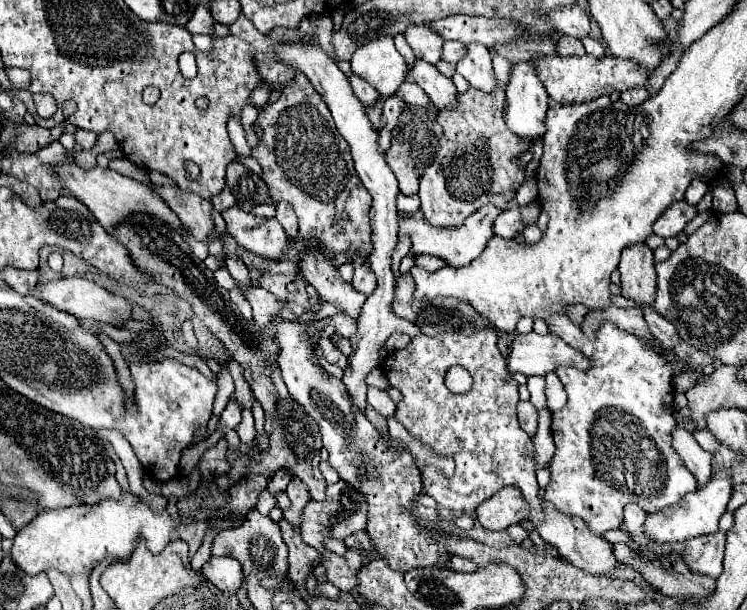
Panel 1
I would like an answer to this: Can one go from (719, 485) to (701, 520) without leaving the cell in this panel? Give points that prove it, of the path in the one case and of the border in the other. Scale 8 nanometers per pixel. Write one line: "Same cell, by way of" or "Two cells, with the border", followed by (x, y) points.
Same cell, by way of (710, 502)

